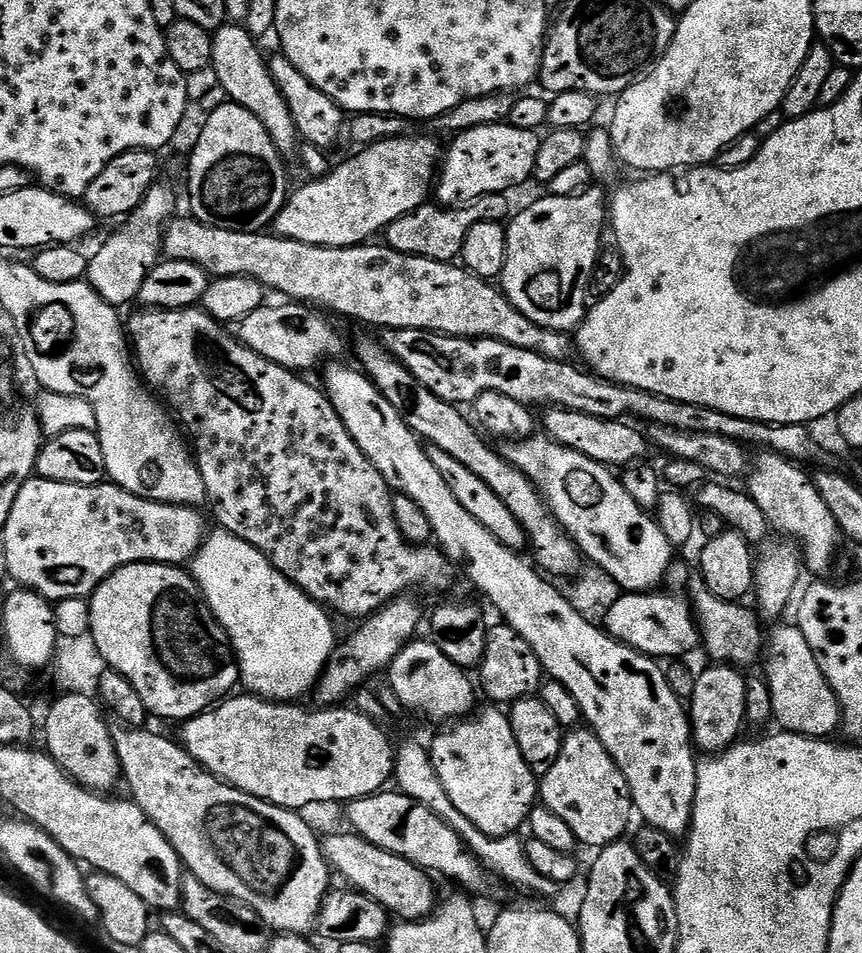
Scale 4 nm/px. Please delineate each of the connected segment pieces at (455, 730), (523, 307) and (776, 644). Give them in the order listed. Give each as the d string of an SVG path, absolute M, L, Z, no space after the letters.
M487 707L480 713L477 711L471 718L449 723L445 732L440 732L433 738L432 744L430 743L432 768L438 774L438 782L458 814L462 814L475 828L482 830L482 834L511 836L519 833L519 828L525 827L528 815L537 803L538 776L537 773L532 773L535 772L533 765L522 758L507 715L499 707Z
M580 194L541 196L541 200L511 217L512 225L506 228L506 262L498 280L504 295L530 322L571 333L586 315L587 280L600 256L600 235L606 232L606 204L583 200Z
M788 624L769 634L768 646L764 650L762 675L768 681L775 723L780 723L783 731L794 732L797 736L831 737L831 732L835 728L837 731L842 724L840 704L830 682L826 682L826 674L822 674L818 666L818 658L814 658L814 650L810 650L799 628Z

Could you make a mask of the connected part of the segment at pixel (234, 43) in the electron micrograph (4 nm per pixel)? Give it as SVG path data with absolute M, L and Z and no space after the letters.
M226 22L212 33L212 66L219 91L225 92L231 103L250 110L266 126L266 134L282 154L295 153L298 148L298 133L294 118L268 70L268 60L260 53L257 37L248 32L243 23Z

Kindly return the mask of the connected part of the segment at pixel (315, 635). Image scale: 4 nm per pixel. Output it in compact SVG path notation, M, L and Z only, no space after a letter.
M223 530L215 531L205 535L204 543L190 561L190 571L200 588L203 603L228 635L228 643L240 665L239 683L242 688L244 684L245 693L260 696L263 700L299 701L299 696L315 687L323 668L337 651L333 617L297 584L291 584L257 548L250 546L250 542Z

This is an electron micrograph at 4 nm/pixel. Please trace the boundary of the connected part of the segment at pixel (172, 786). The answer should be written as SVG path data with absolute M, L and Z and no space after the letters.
M144 726L141 728L117 727L112 733L114 750L120 763L123 783L125 785L128 783L128 788L132 791L130 793L131 799L144 811L146 819L167 838L172 849L180 856L181 865L187 869L191 876L198 878L198 882L204 884L210 890L222 896L229 896L231 900L237 900L240 904L250 906L250 910L254 910L258 914L258 918L265 929L271 930L276 934L307 933L307 928L311 929L315 925L320 902L329 891L328 876L330 877L330 869L324 861L324 854L321 843L318 841L318 836L302 820L299 811L267 804L264 800L254 798L242 790L233 788L230 784L225 784L217 776L212 776L208 773L175 739L172 739L173 741L167 740L166 737L159 736L156 732L147 732L147 730L148 728Z

